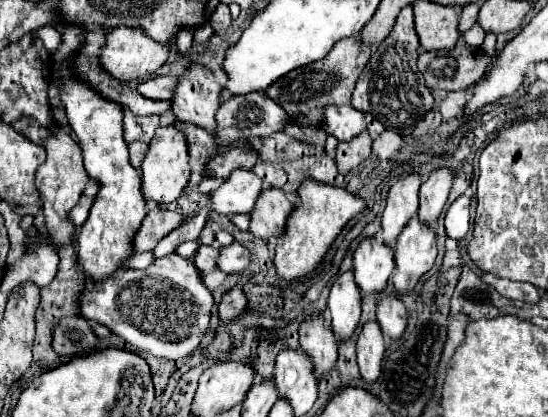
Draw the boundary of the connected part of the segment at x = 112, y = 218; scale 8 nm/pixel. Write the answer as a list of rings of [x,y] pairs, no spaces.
[[[63,81],[63,107],[67,109],[67,119],[73,133],[83,149],[85,169],[91,179],[99,183],[99,191],[91,205],[89,217],[79,233],[79,257],[83,261],[83,273],[91,281],[101,281],[115,273],[121,259],[133,253],[131,241],[139,223],[147,215],[145,199],[141,195],[141,177],[137,169],[129,163],[127,143],[123,139],[123,107],[115,101],[91,93],[83,81]]]

